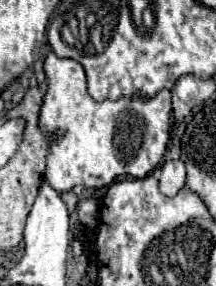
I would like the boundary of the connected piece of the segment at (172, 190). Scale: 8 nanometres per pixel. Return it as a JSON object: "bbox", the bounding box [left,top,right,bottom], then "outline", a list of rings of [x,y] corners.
{"bbox":[159,160,185,196],"outline":[[[169,160],[161,168],[159,190],[165,196],[175,196],[185,186],[185,166],[181,160]]]}

